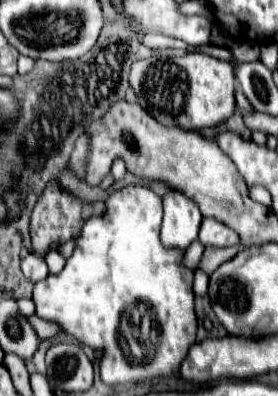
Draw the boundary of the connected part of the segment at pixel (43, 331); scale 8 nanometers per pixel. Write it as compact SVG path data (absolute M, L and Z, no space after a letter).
M38 315L28 317L28 323L36 329L36 333L38 333L40 339L50 339L50 337L56 337L58 333L64 333L54 321L44 321L44 319L40 319Z

